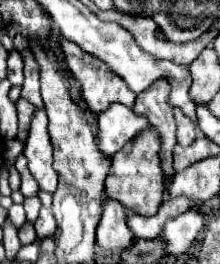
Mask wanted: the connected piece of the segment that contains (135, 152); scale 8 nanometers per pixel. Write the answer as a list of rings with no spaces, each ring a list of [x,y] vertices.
[[[153,127],[145,129],[145,133],[139,133],[133,141],[129,141],[125,149],[121,149],[111,157],[111,169],[105,181],[107,195],[111,199],[121,201],[135,213],[155,215],[165,193],[165,173],[161,169],[159,151],[161,151],[161,137],[157,137],[157,131]]]

